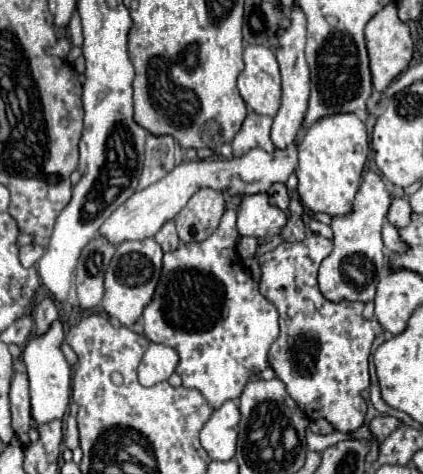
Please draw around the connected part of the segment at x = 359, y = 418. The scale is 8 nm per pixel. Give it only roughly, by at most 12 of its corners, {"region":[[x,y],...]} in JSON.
{"region":[[321,235],[259,257],[281,333],[269,367],[311,421],[361,427],[365,303],[333,303]]}

